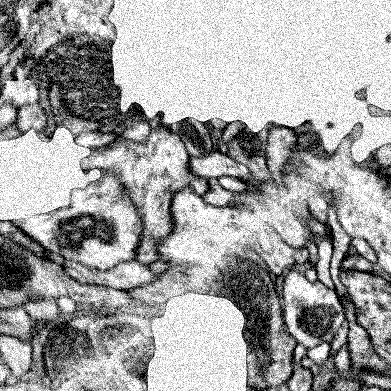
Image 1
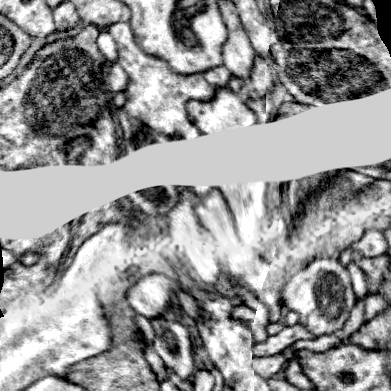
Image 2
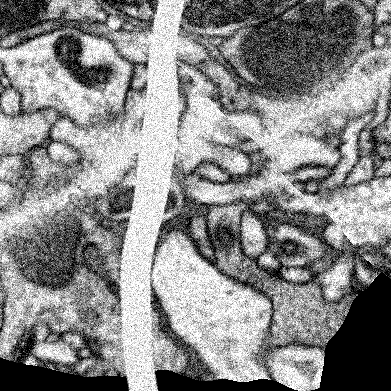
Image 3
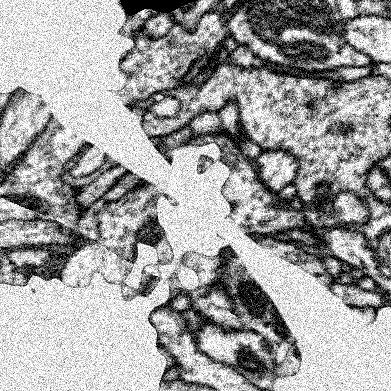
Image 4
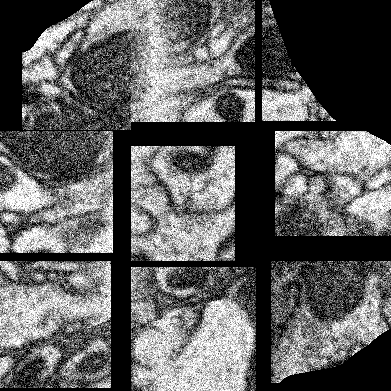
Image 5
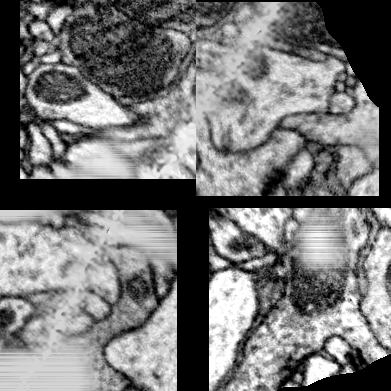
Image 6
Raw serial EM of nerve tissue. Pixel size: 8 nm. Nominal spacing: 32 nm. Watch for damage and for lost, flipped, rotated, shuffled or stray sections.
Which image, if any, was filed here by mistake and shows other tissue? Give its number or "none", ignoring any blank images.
4

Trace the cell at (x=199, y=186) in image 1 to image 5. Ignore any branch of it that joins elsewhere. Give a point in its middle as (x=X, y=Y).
(x=186, y=244)

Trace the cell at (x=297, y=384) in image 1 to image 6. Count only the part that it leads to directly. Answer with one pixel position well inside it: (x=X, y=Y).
(x=40, y=30)

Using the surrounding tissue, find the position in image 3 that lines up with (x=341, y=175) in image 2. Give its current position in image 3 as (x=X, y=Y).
(x=270, y=30)

